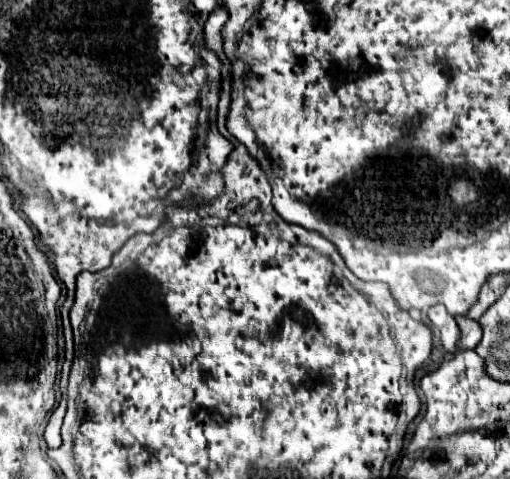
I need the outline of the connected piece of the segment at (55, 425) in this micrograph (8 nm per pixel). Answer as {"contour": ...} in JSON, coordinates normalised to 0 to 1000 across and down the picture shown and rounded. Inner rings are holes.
{"contour":[[[120,797],[120,814],[124,814],[124,835],[116,839],[116,848],[108,852],[108,860],[100,864],[100,873],[96,873],[96,885],[92,885],[92,894],[88,894],[88,906],[84,906],[84,914],[88,914],[88,923],[92,923],[92,931],[96,935],[116,935],[120,931],[120,885],[124,885],[124,868],[127,868],[127,852],[131,852],[131,835],[127,835],[127,810],[131,810],[131,802],[127,797]]]}

